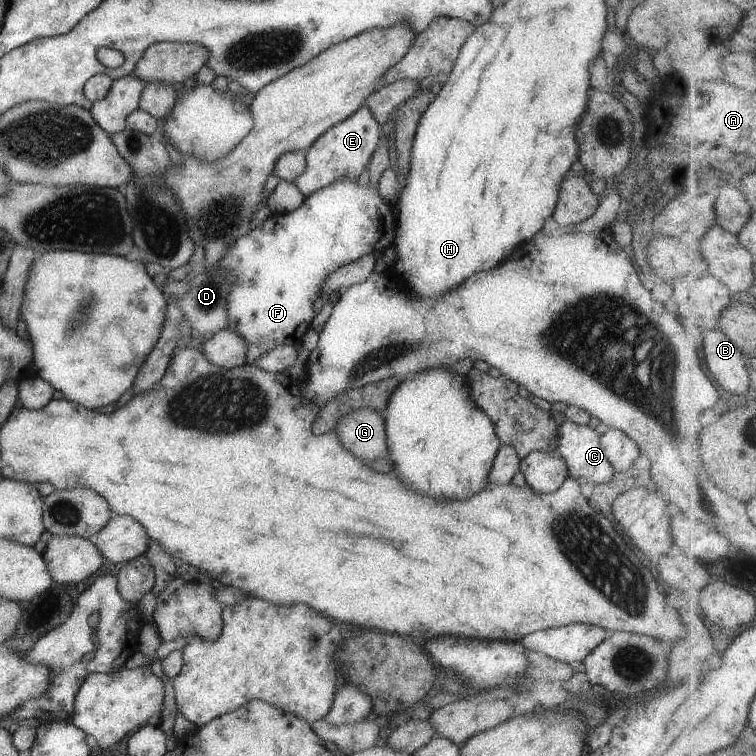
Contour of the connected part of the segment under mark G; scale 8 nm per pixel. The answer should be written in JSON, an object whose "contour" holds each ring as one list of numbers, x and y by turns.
{"contour":[[353,410,351,416,339,418,334,430,341,446,361,461,368,463,388,454,382,412]]}

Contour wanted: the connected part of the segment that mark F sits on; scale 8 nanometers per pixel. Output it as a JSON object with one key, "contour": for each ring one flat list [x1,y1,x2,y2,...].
{"contour":[[363,175,355,180,345,176,337,178,335,182,313,192,292,212,271,215,261,224,261,228,249,230,241,240,235,240,227,246,225,258,217,261,233,284,229,290,229,306,226,328,233,330,239,338,245,340,245,362,251,365,255,358,263,352,280,345,296,347,310,329,310,321,314,318,311,306,320,295,319,286,323,276,331,274,335,268,348,264,365,254,371,254,393,244,397,216,393,205,385,202,379,196,377,184,371,186,363,182]]}

